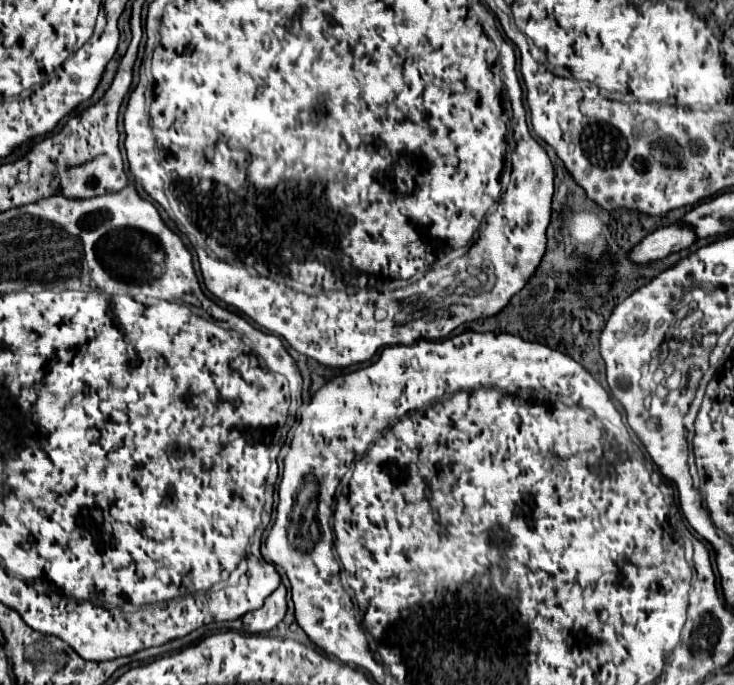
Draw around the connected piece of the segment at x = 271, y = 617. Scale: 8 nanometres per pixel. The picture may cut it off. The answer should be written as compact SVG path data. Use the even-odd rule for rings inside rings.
M279 585L267 599L261 609L255 609L247 615L243 615L239 631L243 633L265 633L275 629L287 613L287 601L285 601L285 585Z

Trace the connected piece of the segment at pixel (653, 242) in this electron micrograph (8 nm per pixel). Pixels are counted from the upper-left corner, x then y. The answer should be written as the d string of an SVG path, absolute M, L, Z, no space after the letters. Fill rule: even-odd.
M675 223L669 227L661 227L647 235L633 251L631 261L635 263L649 263L655 259L663 259L671 253L677 253L681 249L691 247L697 241L697 235L693 227L685 223Z

